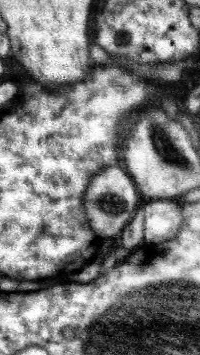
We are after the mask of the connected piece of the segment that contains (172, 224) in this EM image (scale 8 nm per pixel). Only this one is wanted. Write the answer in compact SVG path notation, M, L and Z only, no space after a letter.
M152 200L145 203L145 233L143 240L146 244L157 244L173 239L179 233L183 213L178 200Z

